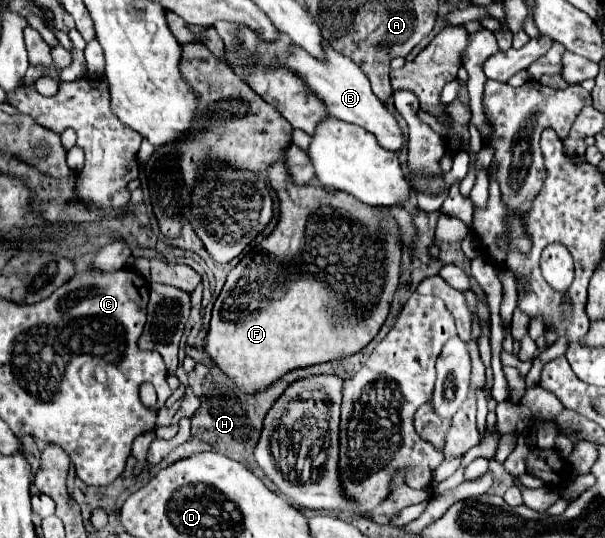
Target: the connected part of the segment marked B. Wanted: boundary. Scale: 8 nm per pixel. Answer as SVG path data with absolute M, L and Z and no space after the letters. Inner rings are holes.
M293 46L291 54L287 56L285 64L295 70L297 76L301 76L305 80L305 84L317 92L317 96L325 102L329 114L337 120L349 122L349 124L357 124L369 132L373 132L379 140L379 144L387 150L399 152L405 146L405 136L395 120L395 116L385 108L385 104L371 92L369 80L365 78L365 74L361 72L361 68L357 68L357 64L353 64L347 56L335 52L331 46L325 48L327 52L327 60L319 62L313 56L309 56L303 48ZM353 76L353 78L351 78Z

